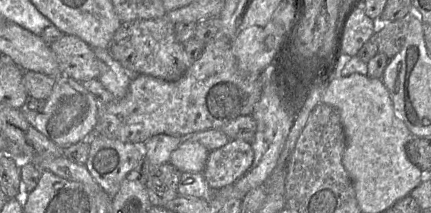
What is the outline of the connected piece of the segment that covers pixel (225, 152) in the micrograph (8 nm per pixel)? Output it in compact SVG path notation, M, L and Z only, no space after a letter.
M241 139L210 151L203 175L211 191L218 191L235 183L251 167L254 151L251 143Z

